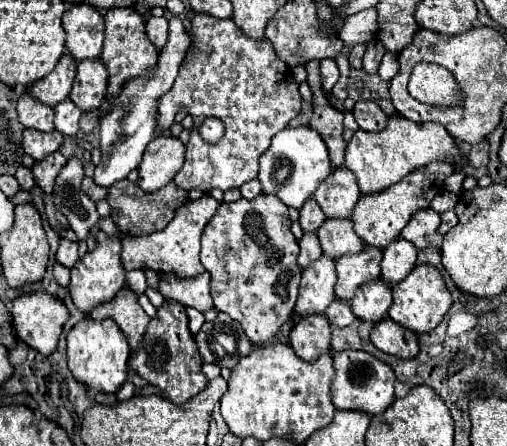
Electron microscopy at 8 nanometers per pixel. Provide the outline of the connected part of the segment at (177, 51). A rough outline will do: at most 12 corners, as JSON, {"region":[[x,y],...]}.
{"region":[[172,17],[158,65],[128,79],[100,119],[94,181],[126,179],[158,133],[190,37]]}

